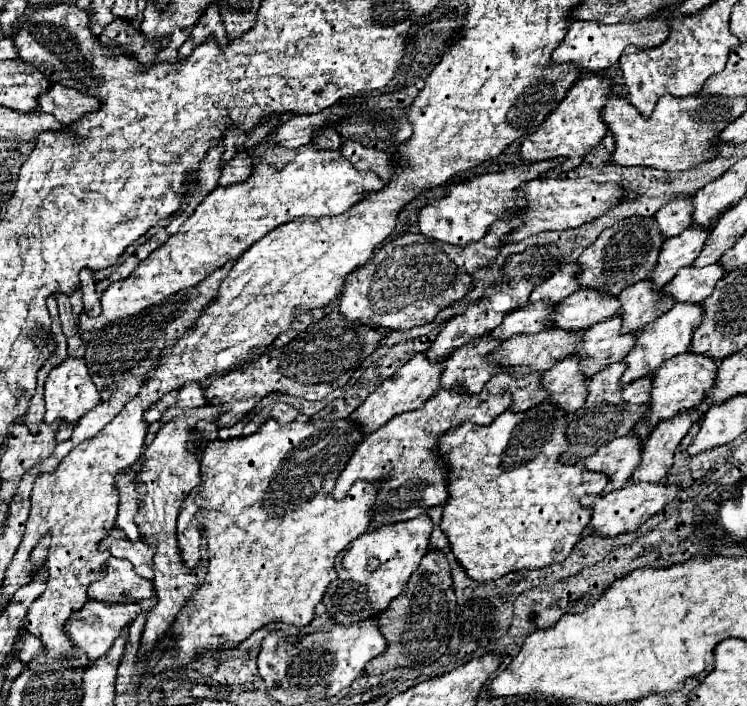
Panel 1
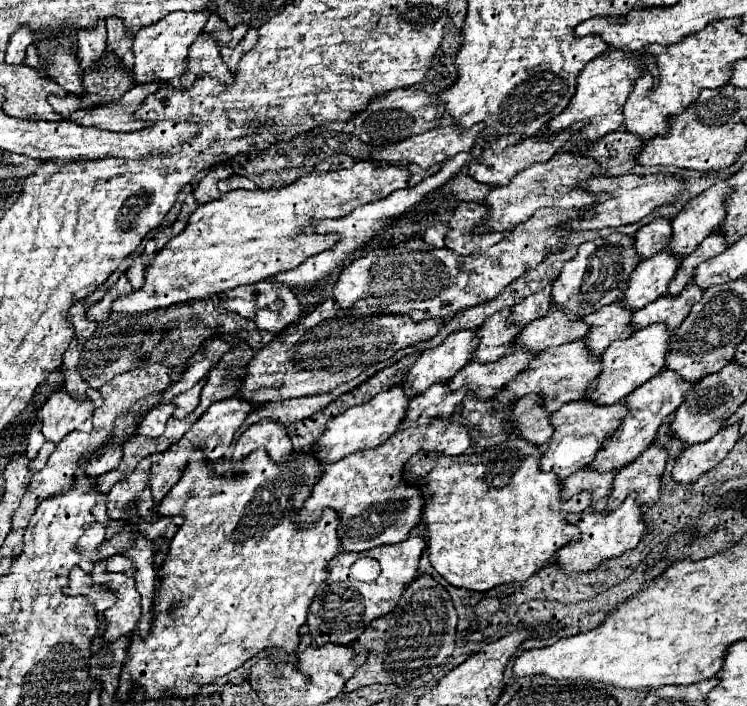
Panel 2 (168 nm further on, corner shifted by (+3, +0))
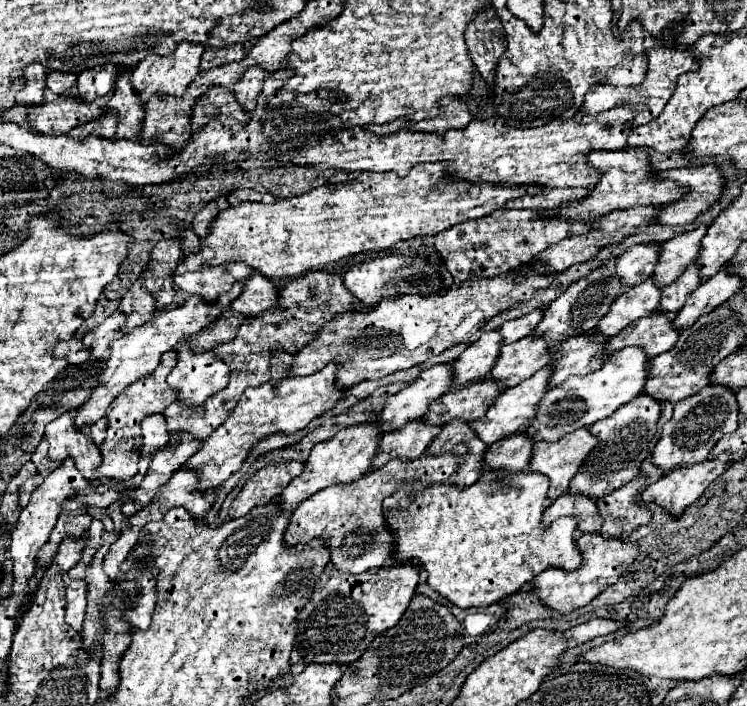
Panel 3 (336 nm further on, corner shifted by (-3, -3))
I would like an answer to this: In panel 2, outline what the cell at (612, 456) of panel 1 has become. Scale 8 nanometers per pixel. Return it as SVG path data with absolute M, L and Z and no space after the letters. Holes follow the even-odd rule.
M582 468L562 482L562 498L570 500L572 494L590 492L592 494L590 510L592 512L602 512L606 508L608 494L612 492L612 478L614 478L614 472L600 474L592 468Z

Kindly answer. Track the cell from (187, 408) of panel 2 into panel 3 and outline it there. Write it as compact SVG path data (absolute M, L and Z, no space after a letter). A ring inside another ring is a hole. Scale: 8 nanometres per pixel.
M188 341L177 346L177 363L168 375L168 385L174 389L176 401L198 407L210 395L226 387L228 366L212 351L192 353Z

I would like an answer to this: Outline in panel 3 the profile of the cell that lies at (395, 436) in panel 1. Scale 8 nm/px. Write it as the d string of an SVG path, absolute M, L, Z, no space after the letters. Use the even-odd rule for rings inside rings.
M456 443L452 447L452 453L442 455L430 455L424 453L420 459L394 459L380 469L374 469L366 475L362 475L358 481L352 483L340 483L326 487L324 491L318 491L310 495L304 503L296 507L292 513L290 525L284 533L286 545L306 543L314 537L322 537L330 545L330 563L338 567L340 571L368 571L370 567L382 567L392 559L394 553L394 539L386 539L386 527L384 527L384 513L382 513L382 501L384 497L392 495L396 487L400 487L402 481L422 477L426 483L442 481L446 483L456 467L460 467L462 457L466 457L468 445Z

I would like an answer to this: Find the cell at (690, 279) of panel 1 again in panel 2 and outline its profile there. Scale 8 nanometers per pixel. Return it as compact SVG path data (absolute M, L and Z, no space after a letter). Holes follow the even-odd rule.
M688 284L688 288L684 288L680 296L674 296L674 298L662 296L656 302L650 302L648 306L644 306L642 310L636 310L632 314L630 326L634 330L640 330L640 328L660 322L660 324L666 324L668 330L676 330L688 316L690 308L696 302L700 302L700 298L702 298L700 288L694 284Z

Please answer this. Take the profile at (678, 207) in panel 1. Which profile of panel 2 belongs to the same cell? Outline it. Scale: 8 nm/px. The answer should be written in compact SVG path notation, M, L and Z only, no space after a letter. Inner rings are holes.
M656 218L654 222L642 226L634 236L634 248L640 258L650 258L656 252L664 250L668 246L668 240L672 236L670 220Z

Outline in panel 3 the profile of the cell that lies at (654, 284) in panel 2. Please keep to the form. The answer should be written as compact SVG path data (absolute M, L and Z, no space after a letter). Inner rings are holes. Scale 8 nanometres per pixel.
M648 277L644 283L638 283L630 287L626 293L622 293L612 303L610 311L600 319L594 331L604 337L614 337L626 325L652 315L660 303L660 297L662 289L654 283L654 279Z

